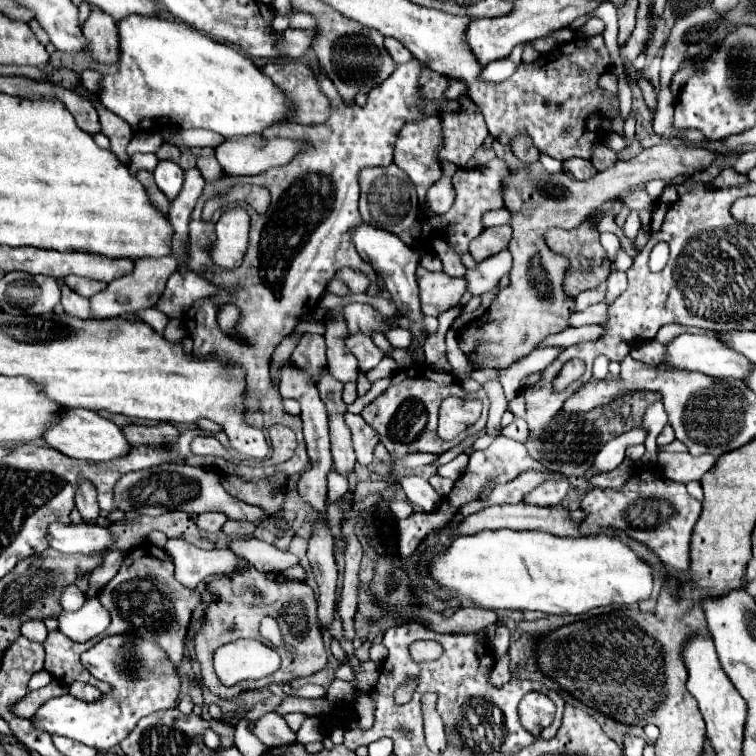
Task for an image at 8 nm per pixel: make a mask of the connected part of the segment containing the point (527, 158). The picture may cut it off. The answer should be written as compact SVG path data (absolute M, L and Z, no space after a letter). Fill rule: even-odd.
M516 136L516 138L512 138L510 146L512 146L512 152L514 152L514 156L516 156L518 160L522 160L522 162L526 162L526 164L538 162L538 154L540 154L540 152L534 148L534 142L530 142L530 138L526 138L526 136Z

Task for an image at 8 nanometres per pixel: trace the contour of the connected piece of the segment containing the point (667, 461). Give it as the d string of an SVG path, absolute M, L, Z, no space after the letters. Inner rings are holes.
M658 452L658 466L674 482L694 482L700 480L708 470L712 470L716 464L716 458L712 454L692 456L688 452L676 454L676 452Z

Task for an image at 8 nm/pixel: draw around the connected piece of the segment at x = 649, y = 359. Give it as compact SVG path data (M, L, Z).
M649 340L630 350L630 355L637 361L648 365L658 365L663 362L666 347L655 340Z

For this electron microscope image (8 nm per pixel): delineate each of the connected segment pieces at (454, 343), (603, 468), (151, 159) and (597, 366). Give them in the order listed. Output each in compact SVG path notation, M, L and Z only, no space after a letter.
M454 328L448 330L446 334L446 348L448 348L448 360L452 366L452 372L460 378L468 378L470 376L470 368L468 368L468 358L464 356L464 352L458 348L458 340L456 340L458 332Z
M632 428L630 432L614 438L608 444L604 444L600 448L600 452L596 454L596 458L594 458L596 472L598 474L606 474L606 472L616 470L624 460L626 448L632 446L632 444L644 444L644 438L646 438L646 432L642 428Z
M136 152L136 154L132 156L130 172L132 172L132 174L136 174L138 170L148 170L148 172L152 172L156 164L158 164L156 154L142 154L142 152Z
M598 356L594 360L594 378L600 378L600 380L608 378L608 364L610 364L610 360L606 356Z

